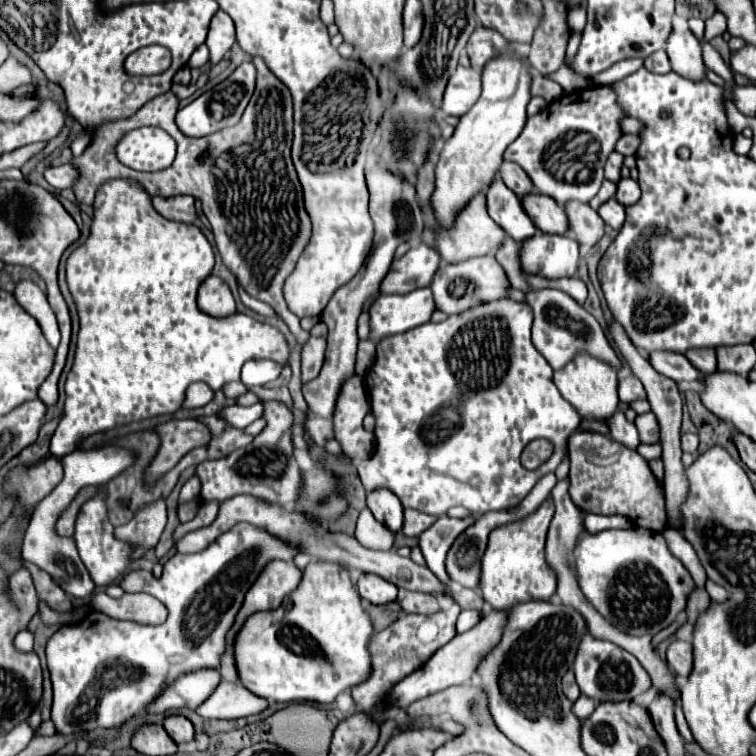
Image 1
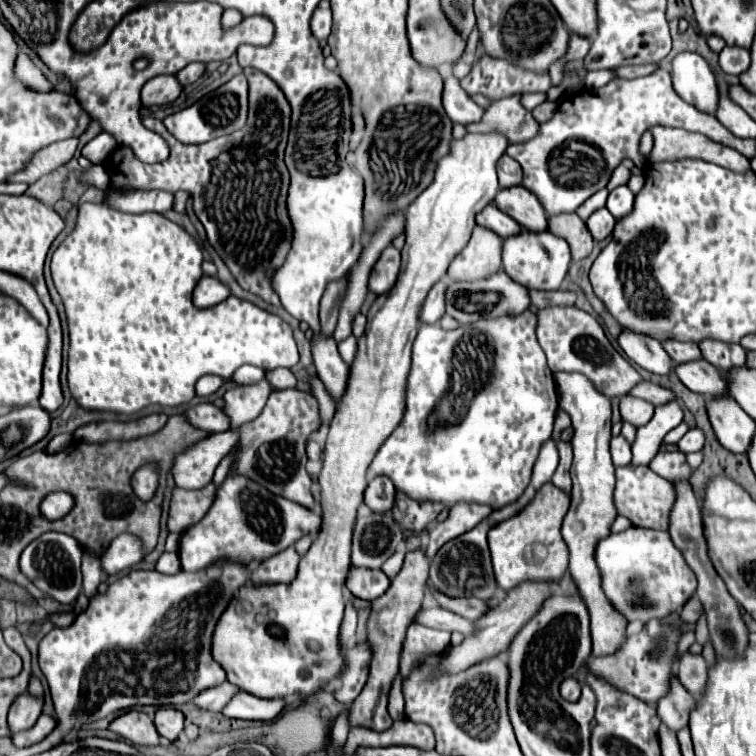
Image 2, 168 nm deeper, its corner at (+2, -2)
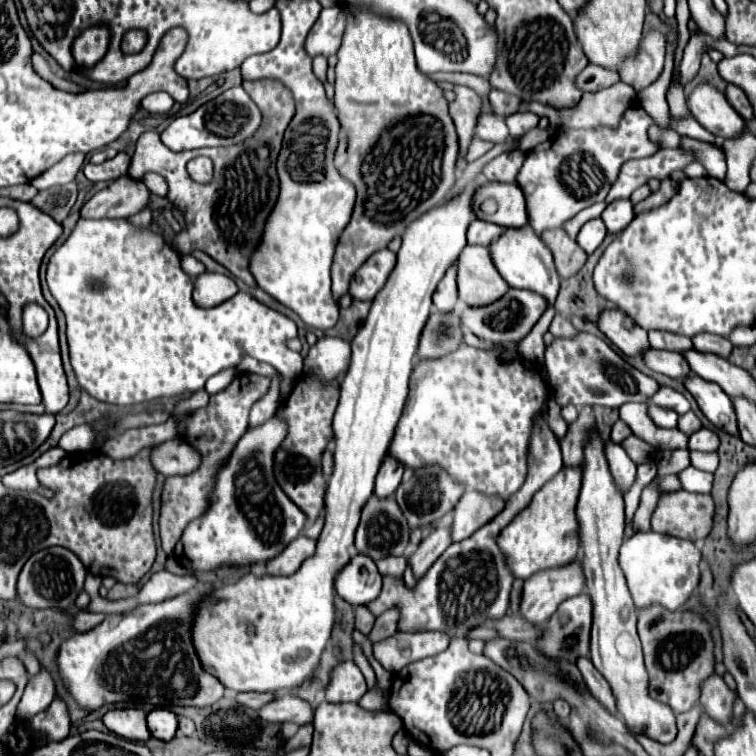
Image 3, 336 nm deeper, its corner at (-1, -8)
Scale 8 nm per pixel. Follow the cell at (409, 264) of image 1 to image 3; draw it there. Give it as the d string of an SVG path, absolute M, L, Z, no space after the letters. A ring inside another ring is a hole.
M389 249L373 253L351 279L349 285L351 297L359 301L371 301L383 289L389 273L395 267L395 259L397 259L395 253L391 253Z

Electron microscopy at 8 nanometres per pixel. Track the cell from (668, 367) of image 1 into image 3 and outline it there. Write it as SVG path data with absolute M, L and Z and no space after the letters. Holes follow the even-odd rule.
M605 309L605 311L601 311L599 319L597 319L597 327L625 355L639 357L649 347L647 331L643 327L639 327L621 309Z

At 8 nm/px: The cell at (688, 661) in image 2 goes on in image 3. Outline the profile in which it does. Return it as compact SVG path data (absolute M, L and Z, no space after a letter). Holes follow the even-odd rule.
M711 675L701 689L699 703L703 705L705 713L711 719L717 719L717 723L727 725L733 717L733 703L737 699L737 693L731 691L725 681L719 675Z

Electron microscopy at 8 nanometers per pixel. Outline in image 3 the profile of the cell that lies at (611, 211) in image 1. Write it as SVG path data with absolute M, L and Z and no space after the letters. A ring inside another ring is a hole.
M591 219L591 221L587 221L587 223L581 227L581 231L579 231L579 235L577 235L577 245L579 245L587 255L591 255L591 253L601 245L601 241L605 239L605 235L607 235L607 229L605 229L603 221L601 221L601 219Z

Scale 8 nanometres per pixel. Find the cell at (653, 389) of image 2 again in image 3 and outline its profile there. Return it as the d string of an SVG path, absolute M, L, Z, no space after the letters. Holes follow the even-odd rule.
M661 387L661 389L653 395L651 401L653 401L655 405L659 405L659 407L677 411L679 415L683 415L683 413L689 411L689 401L687 401L679 391L675 391L675 389L671 389L671 387Z

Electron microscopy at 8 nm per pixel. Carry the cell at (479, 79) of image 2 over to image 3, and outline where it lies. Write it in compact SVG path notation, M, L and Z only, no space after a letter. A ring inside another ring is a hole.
M497 89L491 91L489 103L491 103L491 113L501 117L509 117L519 109L519 99L515 95L505 95L503 91L497 91Z

